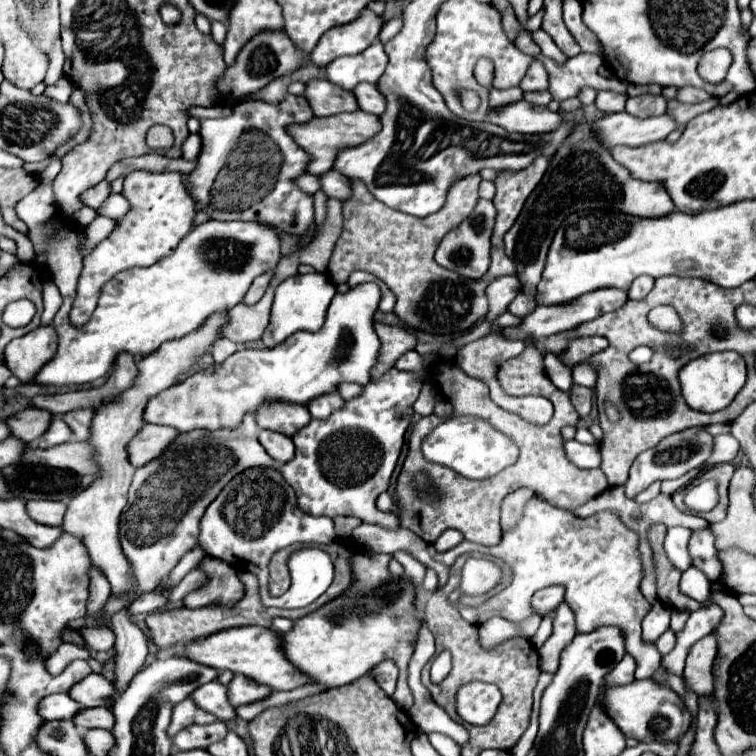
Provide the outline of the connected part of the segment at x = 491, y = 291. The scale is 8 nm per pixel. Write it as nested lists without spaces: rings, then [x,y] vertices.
[[[517,275],[503,276],[492,281],[486,289],[489,299],[487,319],[495,319],[499,313],[503,313],[507,309],[507,305],[515,299],[519,289],[521,289],[521,283],[519,283]]]

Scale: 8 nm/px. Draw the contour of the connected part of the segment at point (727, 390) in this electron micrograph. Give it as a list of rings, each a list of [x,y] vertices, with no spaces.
[[[733,351],[701,355],[689,361],[687,365],[683,365],[679,371],[681,395],[685,403],[695,411],[705,411],[705,413],[725,409],[735,399],[735,395],[741,391],[741,387],[745,385],[745,379],[747,379],[745,361],[739,353],[733,353]]]

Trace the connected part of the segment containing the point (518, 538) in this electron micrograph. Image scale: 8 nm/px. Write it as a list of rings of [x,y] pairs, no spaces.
[[[533,497],[525,503],[523,515],[517,521],[517,525],[503,531],[499,545],[483,547],[477,543],[463,541],[445,553],[435,551],[433,545],[421,541],[421,537],[417,537],[413,531],[401,529],[401,533],[389,533],[387,529],[369,523],[361,523],[357,529],[353,529],[351,539],[373,553],[393,555],[401,549],[413,553],[425,567],[437,571],[441,587],[445,587],[449,579],[449,569],[459,555],[473,551],[495,555],[513,569],[513,587],[521,585],[521,597],[491,597],[477,609],[459,605],[461,617],[465,621],[469,621],[471,625],[481,625],[491,617],[503,617],[515,623],[523,621],[529,615],[533,615],[531,597],[535,591],[549,585],[561,585],[565,587],[567,605],[577,619],[579,633],[589,633],[601,625],[617,625],[625,633],[627,653],[637,661],[635,679],[653,677],[661,667],[663,657],[659,655],[657,647],[641,639],[641,621],[649,613],[651,605],[639,589],[643,579],[639,535],[633,529],[625,527],[615,511],[601,511],[593,513],[591,517],[579,519],[573,517],[573,513],[569,511],[551,507],[549,503]]]

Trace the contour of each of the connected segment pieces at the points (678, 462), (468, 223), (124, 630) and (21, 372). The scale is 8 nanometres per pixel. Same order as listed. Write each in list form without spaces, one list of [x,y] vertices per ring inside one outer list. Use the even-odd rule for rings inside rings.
[[[691,427],[673,435],[667,435],[659,445],[655,445],[653,449],[647,449],[645,453],[641,453],[635,459],[635,465],[631,467],[631,475],[629,481],[625,483],[625,493],[629,499],[633,499],[637,493],[641,493],[643,489],[647,489],[653,481],[665,481],[665,479],[677,479],[681,475],[685,475],[691,469],[701,467],[709,455],[713,451],[713,435],[699,429],[699,427]]]
[[[479,199],[473,213],[453,231],[449,231],[443,241],[439,243],[437,251],[435,251],[435,261],[451,271],[457,271],[463,277],[469,279],[479,279],[487,273],[489,269],[489,239],[491,239],[491,231],[493,231],[493,223],[495,223],[495,207],[491,201]]]
[[[127,607],[117,611],[111,617],[111,629],[115,633],[115,689],[121,695],[121,689],[133,679],[133,675],[143,667],[147,657],[147,635],[137,623],[131,621]]]
[[[41,325],[35,331],[13,339],[5,349],[5,363],[9,371],[21,379],[21,383],[31,383],[39,373],[41,365],[49,363],[57,351],[57,333],[53,325]]]

